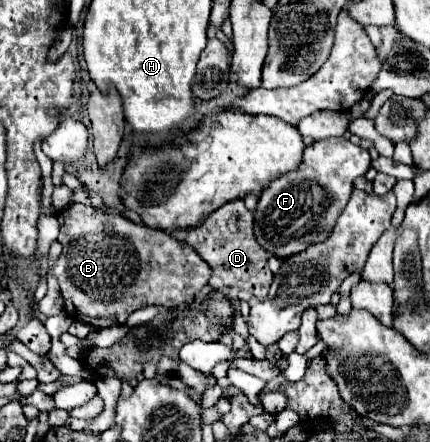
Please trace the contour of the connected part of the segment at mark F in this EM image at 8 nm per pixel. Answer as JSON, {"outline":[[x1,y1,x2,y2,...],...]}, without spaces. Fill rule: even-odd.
{"outline":[[328,137,324,141,314,141,304,149,302,163,296,171,290,171,270,183,260,193,256,213,254,213,254,235,258,245,268,251,272,257,292,257,306,247,326,241,344,211,350,193,352,181,362,177,370,167,370,153,358,145,352,145,344,137],[314,185,322,187,314,193]]}

